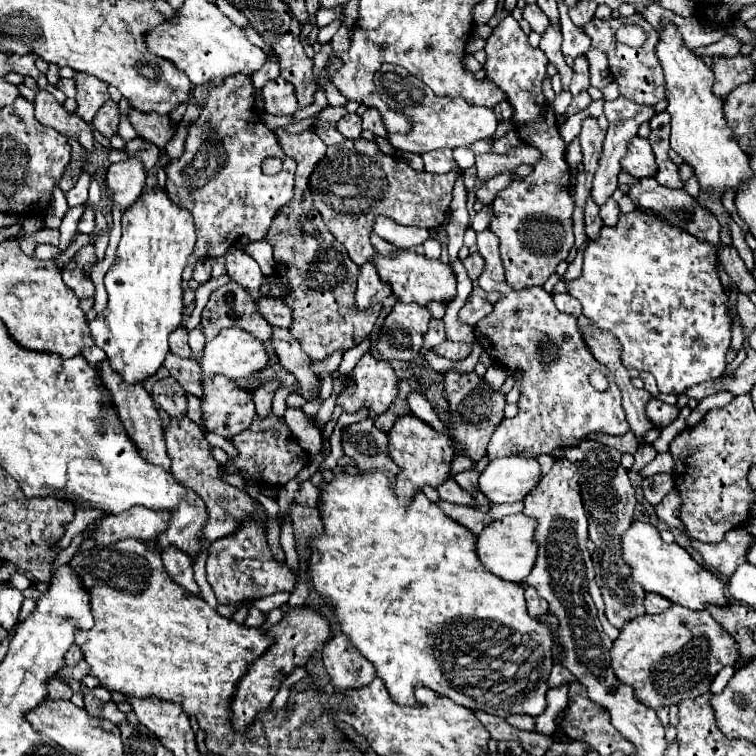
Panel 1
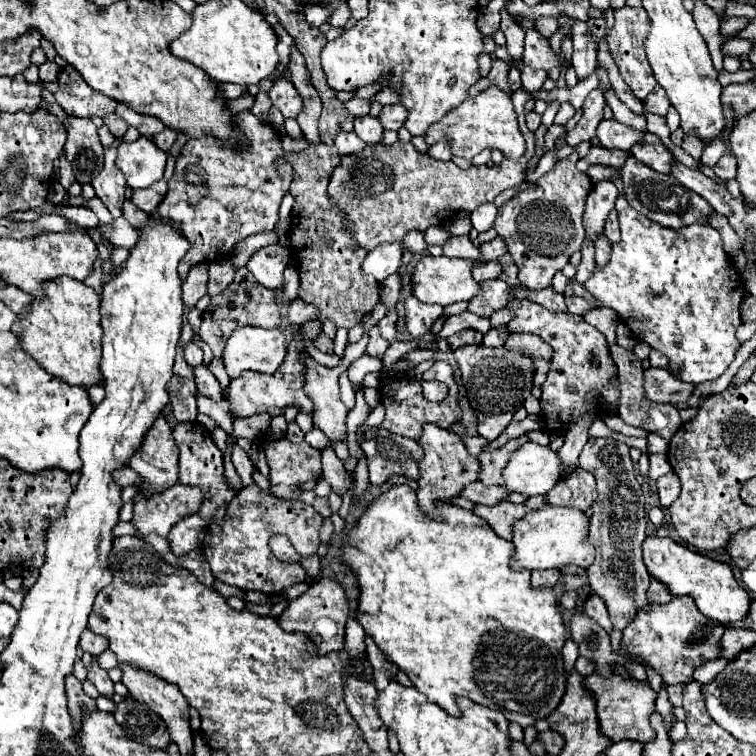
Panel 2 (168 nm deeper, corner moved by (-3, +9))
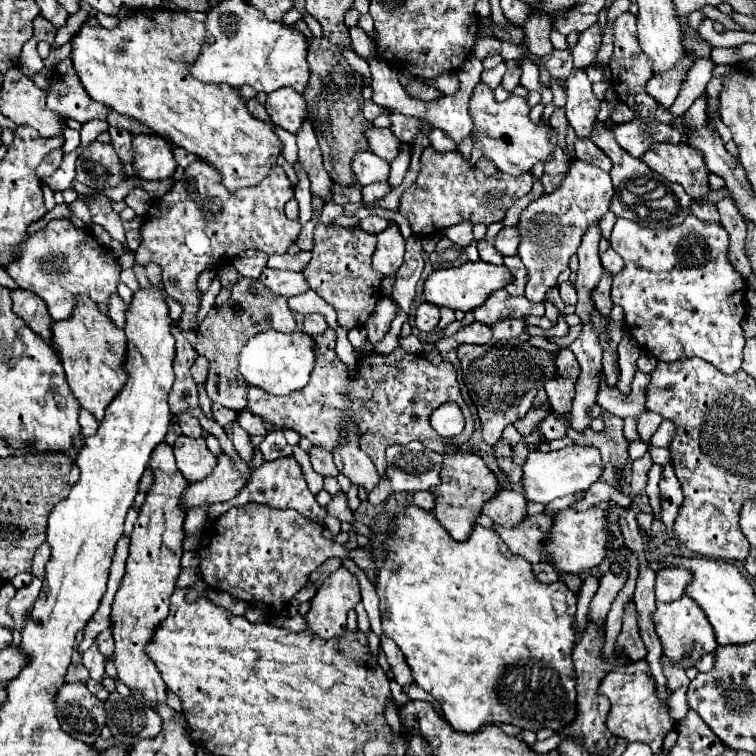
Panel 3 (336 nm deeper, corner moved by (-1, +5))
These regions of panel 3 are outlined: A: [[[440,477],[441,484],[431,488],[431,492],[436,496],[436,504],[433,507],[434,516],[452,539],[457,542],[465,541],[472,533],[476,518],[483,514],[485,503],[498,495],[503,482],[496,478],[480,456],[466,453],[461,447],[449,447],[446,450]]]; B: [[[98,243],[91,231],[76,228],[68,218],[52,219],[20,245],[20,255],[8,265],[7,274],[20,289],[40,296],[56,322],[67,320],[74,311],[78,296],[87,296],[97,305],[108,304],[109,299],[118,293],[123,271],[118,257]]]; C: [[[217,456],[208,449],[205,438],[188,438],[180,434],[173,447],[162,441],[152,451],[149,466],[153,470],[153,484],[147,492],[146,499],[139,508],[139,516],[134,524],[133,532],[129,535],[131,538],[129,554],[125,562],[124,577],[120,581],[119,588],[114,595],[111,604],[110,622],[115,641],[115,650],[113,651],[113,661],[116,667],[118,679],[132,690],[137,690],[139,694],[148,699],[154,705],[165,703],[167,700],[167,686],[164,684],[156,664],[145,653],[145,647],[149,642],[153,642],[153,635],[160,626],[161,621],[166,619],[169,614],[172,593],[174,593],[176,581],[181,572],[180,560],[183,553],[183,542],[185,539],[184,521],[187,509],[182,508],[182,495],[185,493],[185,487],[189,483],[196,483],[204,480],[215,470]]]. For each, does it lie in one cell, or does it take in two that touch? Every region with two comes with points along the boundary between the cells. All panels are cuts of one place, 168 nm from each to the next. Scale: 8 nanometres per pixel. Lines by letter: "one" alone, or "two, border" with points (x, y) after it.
A: one
B: one
C: two, border (173, 447), (176, 467), (189, 482)

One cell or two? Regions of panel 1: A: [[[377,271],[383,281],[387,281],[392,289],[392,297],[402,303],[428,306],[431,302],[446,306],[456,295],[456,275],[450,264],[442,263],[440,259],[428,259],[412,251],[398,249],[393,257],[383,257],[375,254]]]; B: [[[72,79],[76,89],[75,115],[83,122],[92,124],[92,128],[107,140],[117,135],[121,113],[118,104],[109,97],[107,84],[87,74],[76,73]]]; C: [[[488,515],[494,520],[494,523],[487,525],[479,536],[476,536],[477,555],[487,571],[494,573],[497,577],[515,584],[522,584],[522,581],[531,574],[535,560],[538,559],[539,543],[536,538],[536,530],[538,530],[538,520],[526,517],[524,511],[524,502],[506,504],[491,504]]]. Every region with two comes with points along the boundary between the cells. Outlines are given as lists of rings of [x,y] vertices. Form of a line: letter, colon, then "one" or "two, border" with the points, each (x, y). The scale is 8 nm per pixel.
A: one
B: two, border (110, 101), (94, 115), (92, 123)
C: two, border (521, 512), (508, 514), (494, 520)

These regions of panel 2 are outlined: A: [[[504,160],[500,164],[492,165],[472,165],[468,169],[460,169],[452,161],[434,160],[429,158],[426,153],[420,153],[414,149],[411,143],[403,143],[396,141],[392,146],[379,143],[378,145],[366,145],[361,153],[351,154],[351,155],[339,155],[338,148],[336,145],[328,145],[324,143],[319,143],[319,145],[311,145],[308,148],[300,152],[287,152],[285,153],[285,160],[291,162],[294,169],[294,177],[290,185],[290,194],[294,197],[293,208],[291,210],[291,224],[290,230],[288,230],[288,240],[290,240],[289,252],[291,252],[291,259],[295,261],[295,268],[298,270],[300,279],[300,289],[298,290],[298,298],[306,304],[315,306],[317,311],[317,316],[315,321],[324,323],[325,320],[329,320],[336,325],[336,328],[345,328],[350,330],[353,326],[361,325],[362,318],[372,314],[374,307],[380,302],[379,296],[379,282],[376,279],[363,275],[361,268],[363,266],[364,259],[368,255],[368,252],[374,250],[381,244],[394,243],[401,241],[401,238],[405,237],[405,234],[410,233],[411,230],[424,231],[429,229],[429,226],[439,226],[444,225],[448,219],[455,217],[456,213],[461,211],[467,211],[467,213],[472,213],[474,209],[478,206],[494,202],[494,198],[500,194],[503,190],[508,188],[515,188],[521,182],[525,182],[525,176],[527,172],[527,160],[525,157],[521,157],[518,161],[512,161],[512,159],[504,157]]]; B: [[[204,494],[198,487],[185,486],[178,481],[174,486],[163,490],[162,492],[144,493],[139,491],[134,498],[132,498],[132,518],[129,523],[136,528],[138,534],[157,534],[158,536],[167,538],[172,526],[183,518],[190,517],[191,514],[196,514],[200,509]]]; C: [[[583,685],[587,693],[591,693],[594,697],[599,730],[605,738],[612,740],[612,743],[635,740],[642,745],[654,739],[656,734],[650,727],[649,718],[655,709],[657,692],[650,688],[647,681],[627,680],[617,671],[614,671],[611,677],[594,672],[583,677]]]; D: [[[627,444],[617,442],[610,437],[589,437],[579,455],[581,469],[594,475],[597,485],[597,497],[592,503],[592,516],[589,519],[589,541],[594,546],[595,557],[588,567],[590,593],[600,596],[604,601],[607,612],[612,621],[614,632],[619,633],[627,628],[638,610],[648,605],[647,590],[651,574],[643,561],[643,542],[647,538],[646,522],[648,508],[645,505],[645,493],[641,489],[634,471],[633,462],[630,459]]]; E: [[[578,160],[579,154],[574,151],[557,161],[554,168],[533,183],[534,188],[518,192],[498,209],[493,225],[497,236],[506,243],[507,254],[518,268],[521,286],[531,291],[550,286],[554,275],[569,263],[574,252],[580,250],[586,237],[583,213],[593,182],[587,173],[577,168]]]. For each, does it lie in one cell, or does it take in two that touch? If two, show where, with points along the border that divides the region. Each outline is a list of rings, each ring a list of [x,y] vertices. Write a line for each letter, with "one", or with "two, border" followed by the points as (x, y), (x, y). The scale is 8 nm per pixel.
A: two, border (340, 155), (339, 161), (329, 173), (327, 196), (342, 213), (344, 229), (368, 251)
B: one
C: one
D: one
E: one

